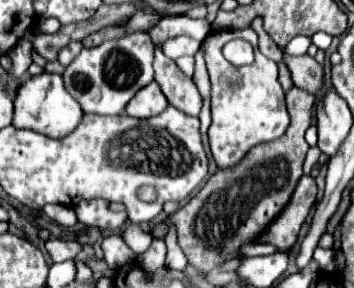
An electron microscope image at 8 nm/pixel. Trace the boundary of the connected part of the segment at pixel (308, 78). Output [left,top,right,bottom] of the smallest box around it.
[285,56,323,94]

